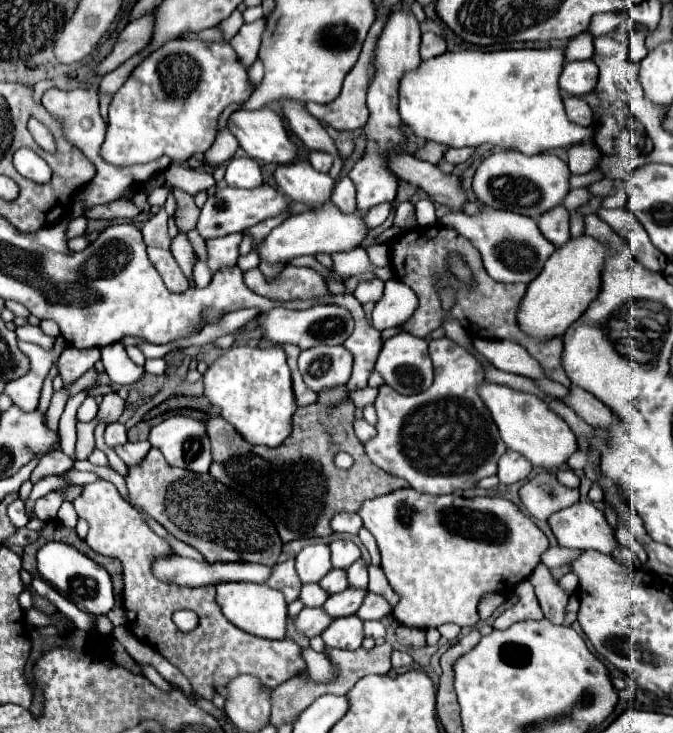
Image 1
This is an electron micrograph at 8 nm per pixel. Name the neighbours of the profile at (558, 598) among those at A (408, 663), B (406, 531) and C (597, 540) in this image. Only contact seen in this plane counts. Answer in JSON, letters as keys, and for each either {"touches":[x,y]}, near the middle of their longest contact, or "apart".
{"A":"apart","B":{"touches":[533,569]},"C":"apart"}

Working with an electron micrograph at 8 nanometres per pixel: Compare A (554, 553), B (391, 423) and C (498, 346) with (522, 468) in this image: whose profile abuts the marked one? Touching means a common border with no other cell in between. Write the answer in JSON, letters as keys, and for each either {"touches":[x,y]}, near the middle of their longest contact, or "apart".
{"A":"apart","B":{"touches":[498,461]},"C":"apart"}

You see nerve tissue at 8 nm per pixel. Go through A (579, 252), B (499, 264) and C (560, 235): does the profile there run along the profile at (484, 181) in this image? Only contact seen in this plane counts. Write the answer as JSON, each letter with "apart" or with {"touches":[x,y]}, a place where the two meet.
{"A":"apart","B":{"touches":[508,210]},"C":{"touches":[548,209]}}

